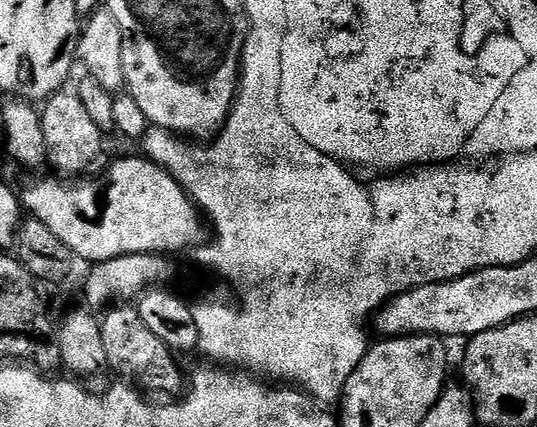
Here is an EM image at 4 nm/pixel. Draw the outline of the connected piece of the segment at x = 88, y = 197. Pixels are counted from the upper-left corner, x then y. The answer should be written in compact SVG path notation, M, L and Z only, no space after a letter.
M143 155L114 161L104 172L104 184L100 180L84 180L88 178L80 178L75 182L55 179L40 180L33 188L22 192L23 207L27 211L29 208L35 220L47 226L69 253L88 260L89 265L134 254L173 254L183 248L192 250L205 243L205 221L190 197L184 193L184 187L165 168L160 168Z

